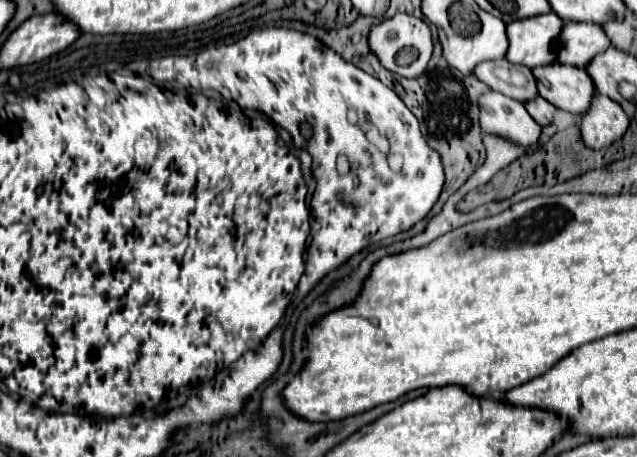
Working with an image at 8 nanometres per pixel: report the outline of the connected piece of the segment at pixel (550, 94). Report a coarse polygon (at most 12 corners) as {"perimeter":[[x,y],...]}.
{"perimeter":[[552,62],[532,70],[556,108],[582,114],[596,86],[584,68]]}

